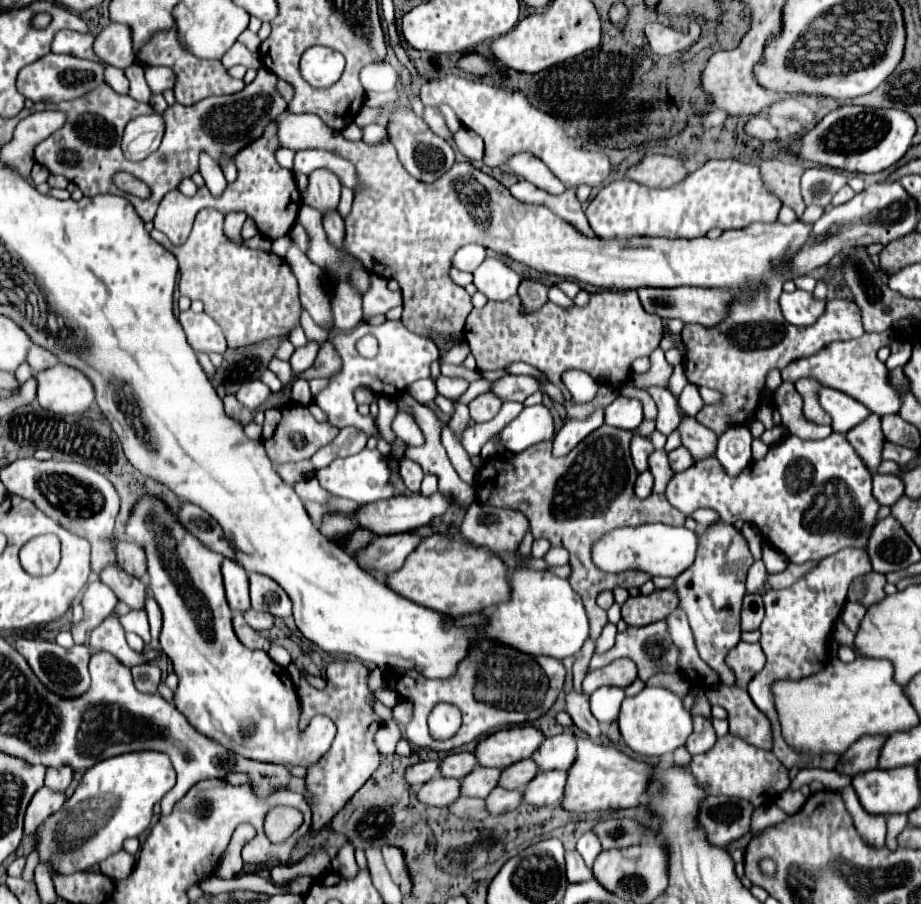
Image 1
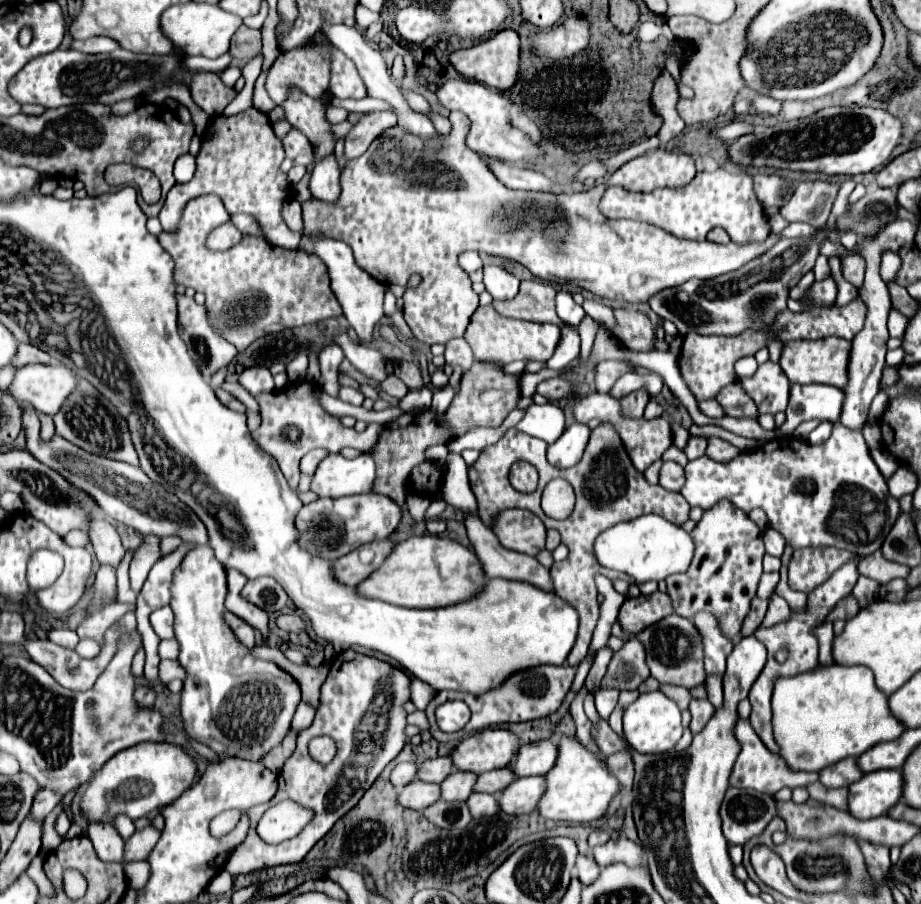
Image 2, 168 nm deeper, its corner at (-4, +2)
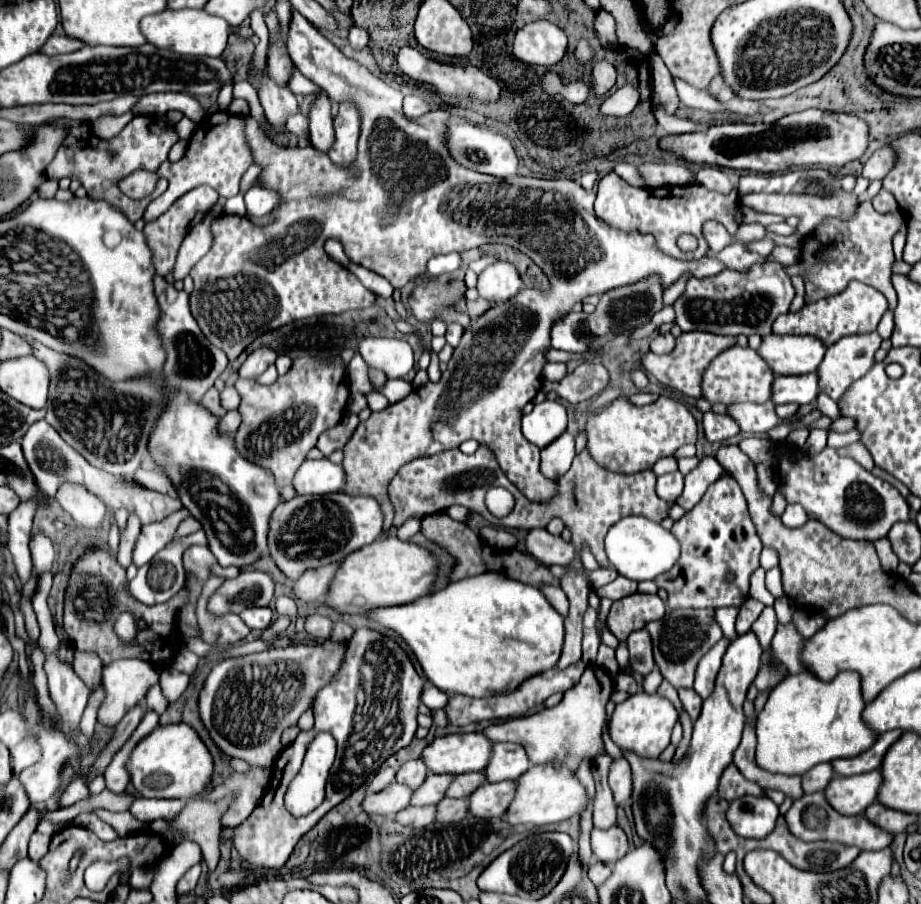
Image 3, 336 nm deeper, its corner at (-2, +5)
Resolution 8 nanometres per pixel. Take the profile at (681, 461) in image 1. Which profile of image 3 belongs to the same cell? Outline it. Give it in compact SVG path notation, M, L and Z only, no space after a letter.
M712 411L704 413L702 427L704 427L706 441L710 441L710 443L724 441L724 439L730 439L730 437L734 437L734 435L740 433L740 429L738 429L738 425L734 423L732 417L718 415L718 413L712 413Z

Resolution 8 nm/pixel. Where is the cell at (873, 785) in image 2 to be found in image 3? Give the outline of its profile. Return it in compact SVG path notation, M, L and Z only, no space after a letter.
M876 769L862 775L852 775L852 777L836 775L824 793L830 805L838 813L860 815L866 811L868 805L876 801L880 785L882 785L882 773Z

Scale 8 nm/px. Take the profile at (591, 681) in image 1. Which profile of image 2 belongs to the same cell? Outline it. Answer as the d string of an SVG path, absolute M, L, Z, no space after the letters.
M630 638L610 660L608 672L602 680L604 688L636 690L650 676L646 664L646 650L640 640Z

